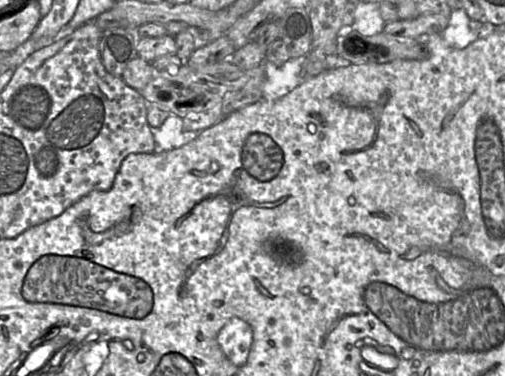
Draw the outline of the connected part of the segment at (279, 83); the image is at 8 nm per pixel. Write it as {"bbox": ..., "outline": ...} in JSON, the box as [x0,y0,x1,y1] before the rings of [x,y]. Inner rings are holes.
{"bbox":[261,57,304,101],"outline":[[[304,57],[290,58],[280,67],[266,64],[266,79],[262,86],[261,101],[275,101],[302,84]]]}

